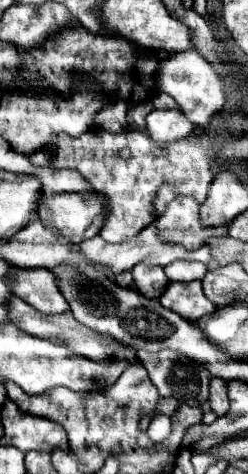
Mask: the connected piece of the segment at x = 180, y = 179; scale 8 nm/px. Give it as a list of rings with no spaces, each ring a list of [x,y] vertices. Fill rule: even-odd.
[[[89,129],[81,137],[57,137],[57,161],[37,161],[41,167],[51,169],[77,169],[83,179],[107,199],[107,211],[99,235],[111,243],[123,243],[137,235],[153,221],[153,197],[157,189],[167,183],[175,193],[185,193],[203,203],[207,189],[217,169],[217,159],[195,139],[181,139],[167,145],[167,151],[155,147],[147,131],[127,129],[109,133],[105,129]]]

